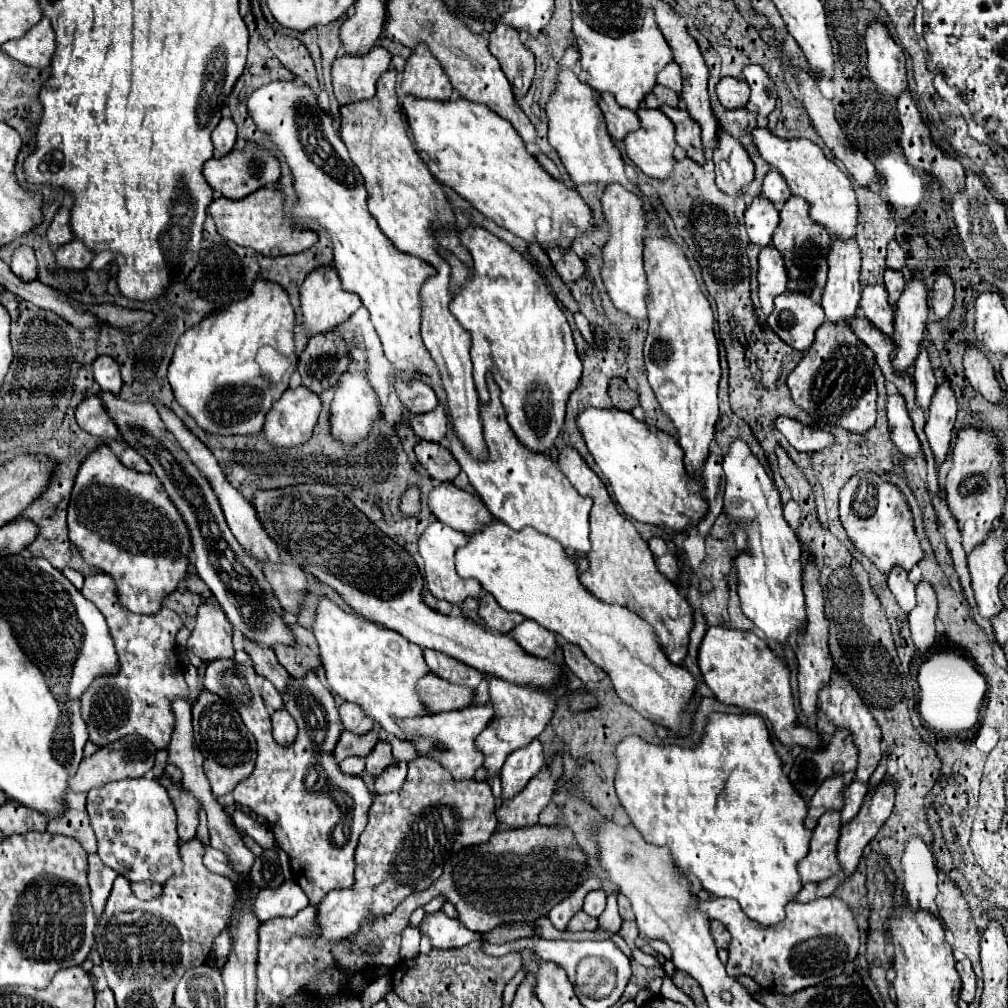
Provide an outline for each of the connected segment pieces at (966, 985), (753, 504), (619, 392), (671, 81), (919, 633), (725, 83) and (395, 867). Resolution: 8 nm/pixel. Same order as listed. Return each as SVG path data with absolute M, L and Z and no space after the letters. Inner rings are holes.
M963 960L963 962L957 962L957 972L963 980L963 988L961 988L961 1000L965 1000L967 1004L973 1002L975 998L975 992L977 992L977 976L971 968L971 962L969 960Z
M737 440L731 442L729 454L723 460L727 476L725 514L731 516L747 532L747 552L735 558L739 574L739 598L743 614L775 642L791 642L799 628L805 626L805 594L801 582L801 544L795 532L783 518L779 492L765 468L749 454L749 446ZM745 520L753 520L745 524Z
M613 378L613 380L609 382L609 386L611 386L609 396L611 396L615 408L631 412L631 410L639 404L639 396L637 396L637 392L633 392L631 388L627 388L627 384L625 384L623 378Z
M671 62L669 66L665 66L665 68L657 74L657 82L659 82L661 86L667 86L667 88L671 88L673 92L679 94L679 92L681 92L681 84L683 84L679 66L677 66L675 62Z
M927 580L917 584L917 606L909 612L911 636L917 650L923 654L935 642L935 616L937 616L937 596Z
M725 76L721 78L721 82L717 84L717 96L719 102L729 108L745 108L745 104L749 102L749 84L743 78L733 78L733 76Z
M415 758L413 762L409 762L409 772L407 772L407 778L403 782L403 786L397 790L397 792L391 792L391 794L383 794L383 796L373 796L373 806L369 810L369 824L367 828L363 830L363 834L359 836L359 846L355 850L355 862L357 862L357 880L351 888L347 890L331 890L325 900L317 906L319 908L319 916L317 916L317 926L321 930L321 936L319 936L319 942L325 944L329 940L341 940L341 938L347 938L351 934L355 934L363 922L369 922L369 918L379 918L379 916L385 916L385 914L391 914L401 900L405 900L407 896L411 896L413 892L417 890L425 890L429 888L441 874L443 874L443 866L445 866L445 860L453 854L453 852L459 852L461 848L467 848L467 846L475 846L475 844L483 844L489 840L489 836L495 832L497 828L497 816L495 816L495 798L491 794L491 786L489 782L477 782L477 780L465 780L465 782L457 782L453 780L453 776L435 760L431 758Z

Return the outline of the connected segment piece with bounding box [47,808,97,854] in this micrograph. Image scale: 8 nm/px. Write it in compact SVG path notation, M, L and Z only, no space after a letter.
M67 808L59 818L49 820L47 832L51 834L65 834L81 842L81 846L91 854L97 850L97 840L95 834L89 826L89 814L87 810L73 810Z

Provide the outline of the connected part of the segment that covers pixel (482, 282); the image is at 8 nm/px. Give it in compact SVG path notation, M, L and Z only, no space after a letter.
M469 224L465 230L459 232L459 240L469 250L473 258L473 268L467 268L467 264L463 264L455 254L451 254L441 246L437 246L437 252L451 266L453 298L449 302L449 310L459 320L459 324L471 334L473 378L475 378L479 400L481 402L489 400L485 374L487 370L491 370L495 382L501 388L501 404L505 408L505 414L509 414L509 426L513 428L515 436L533 452L549 452L563 428L567 400L571 392L579 386L581 370L583 370L581 360L575 352L569 322L563 310L557 306L557 300L549 290L549 286L545 284L543 276L523 254L513 250L507 242L499 240L491 232L483 230L481 226L473 226L473 224Z

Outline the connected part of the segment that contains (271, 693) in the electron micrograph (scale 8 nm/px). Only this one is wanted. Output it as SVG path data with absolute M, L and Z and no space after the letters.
M269 680L263 682L263 692L261 692L261 696L263 696L265 706L267 706L269 712L275 712L275 710L279 710L279 708L283 706L283 698L281 698L281 694L275 690L275 686L273 686Z

